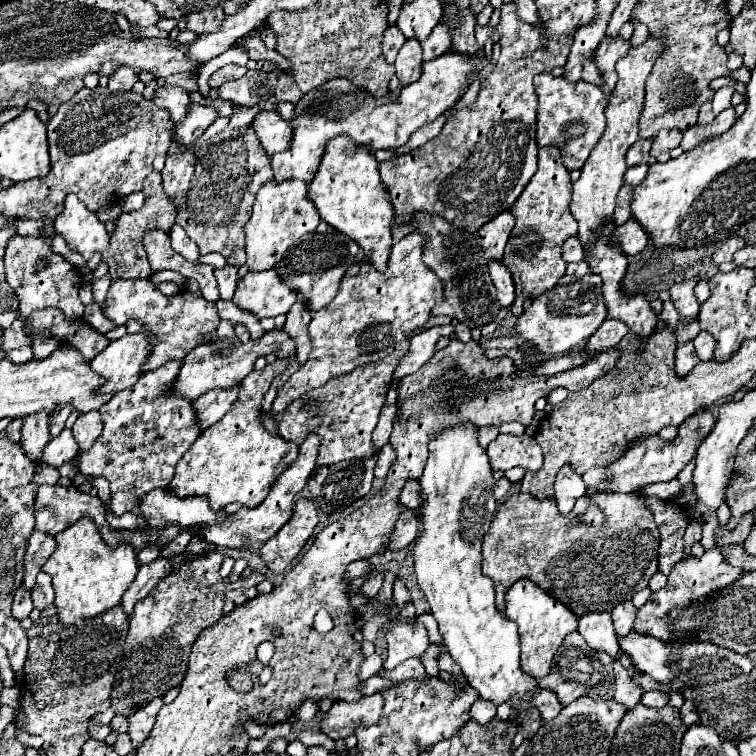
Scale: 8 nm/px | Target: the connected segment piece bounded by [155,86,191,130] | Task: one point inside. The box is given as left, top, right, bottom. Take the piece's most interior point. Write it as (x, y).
(174, 100)

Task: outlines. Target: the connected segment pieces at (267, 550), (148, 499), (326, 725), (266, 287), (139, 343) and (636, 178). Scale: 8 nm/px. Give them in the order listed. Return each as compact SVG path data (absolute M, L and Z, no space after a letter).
M299 498L291 520L261 546L261 558L267 564L267 568L275 574L285 572L285 568L295 560L295 556L301 552L301 548L313 534L317 522L319 516L315 502Z
M155 488L143 498L141 512L151 528L165 528L171 524L179 524L181 528L221 524L227 518L225 510L211 512L211 506L203 500L203 496L179 500L179 496L173 496L163 488Z
M379 692L363 696L357 702L335 702L327 716L321 720L321 732L329 738L347 738L359 726L371 726L379 722L383 708L383 696Z
M269 268L263 272L247 272L237 282L233 302L257 318L265 318L287 314L297 302L297 296L279 280L275 268Z
M145 330L109 342L109 346L89 362L91 370L105 378L95 394L115 394L133 386L141 374L141 362L149 354L149 342L151 336L145 334Z
M643 164L643 166L635 166L635 168L629 168L627 172L625 172L625 184L631 184L633 188L637 188L645 178L647 178L647 164Z

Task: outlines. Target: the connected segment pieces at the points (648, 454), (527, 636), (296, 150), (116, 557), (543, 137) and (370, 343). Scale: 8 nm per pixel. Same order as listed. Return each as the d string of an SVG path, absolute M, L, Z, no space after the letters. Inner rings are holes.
M699 410L679 426L679 434L675 436L675 440L663 440L657 434L647 436L647 440L635 440L635 444L631 444L631 448L627 448L627 452L623 452L619 460L611 462L607 468L591 468L582 475L582 478L589 488L595 488L599 492L625 492L625 494L635 492L653 482L669 482L677 478L683 466L695 456L699 444L711 432L713 426L715 426L713 414L709 410Z
M517 580L505 594L505 618L513 620L519 626L519 644L521 644L521 668L535 680L541 680L549 674L551 660L561 646L563 638L577 630L577 616L563 606L561 602L547 596L545 590L535 586L531 580Z
M449 50L435 60L423 62L423 76L417 82L405 86L399 96L387 94L383 98L375 98L369 92L357 88L347 78L331 80L331 86L327 84L327 90L311 90L309 94L303 94L301 100L295 104L295 118L289 120L293 128L291 146L271 156L273 178L279 182L291 178L311 182L321 164L323 148L331 138L339 134L347 134L353 138L355 144L369 144L375 150L401 148L403 144L407 144L415 130L433 122L459 100L463 88L469 86L471 76L481 68L481 64L483 50L475 52L471 60L463 60L461 52Z
M89 516L71 524L71 528L59 532L55 536L55 552L43 564L43 572L53 578L55 588L55 606L59 610L59 620L63 626L71 626L81 618L93 618L103 614L105 610L117 606L121 596L135 580L139 572L137 552L133 546L119 544L119 548L111 548L103 542L97 526Z
M539 74L533 80L539 108L537 108L537 144L539 146L557 146L563 154L567 170L581 170L589 152L601 138L605 130L603 110L607 106L607 96L595 86L583 80L567 82L563 78L553 78L551 74Z
M411 232L393 246L385 272L377 272L373 264L367 264L365 260L349 266L333 302L323 310L313 312L313 320L309 324L309 336L313 340L311 356L295 374L289 376L283 388L279 388L273 412L283 412L289 402L327 384L329 378L385 358L395 350L399 340L409 338L411 332L421 330L427 324L433 306L443 300L443 286L435 272L423 264L423 248L425 236L421 232Z

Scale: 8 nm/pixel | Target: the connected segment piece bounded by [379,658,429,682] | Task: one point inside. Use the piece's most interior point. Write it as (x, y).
(412, 668)

